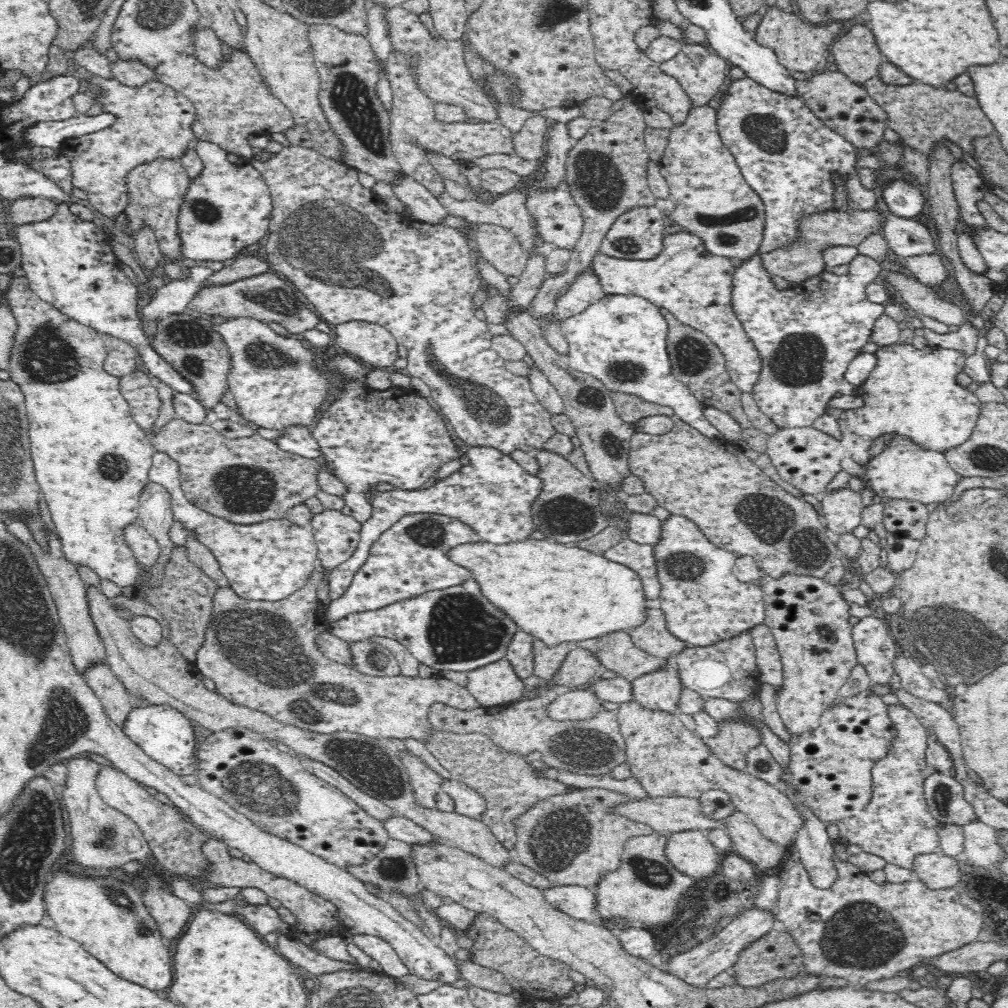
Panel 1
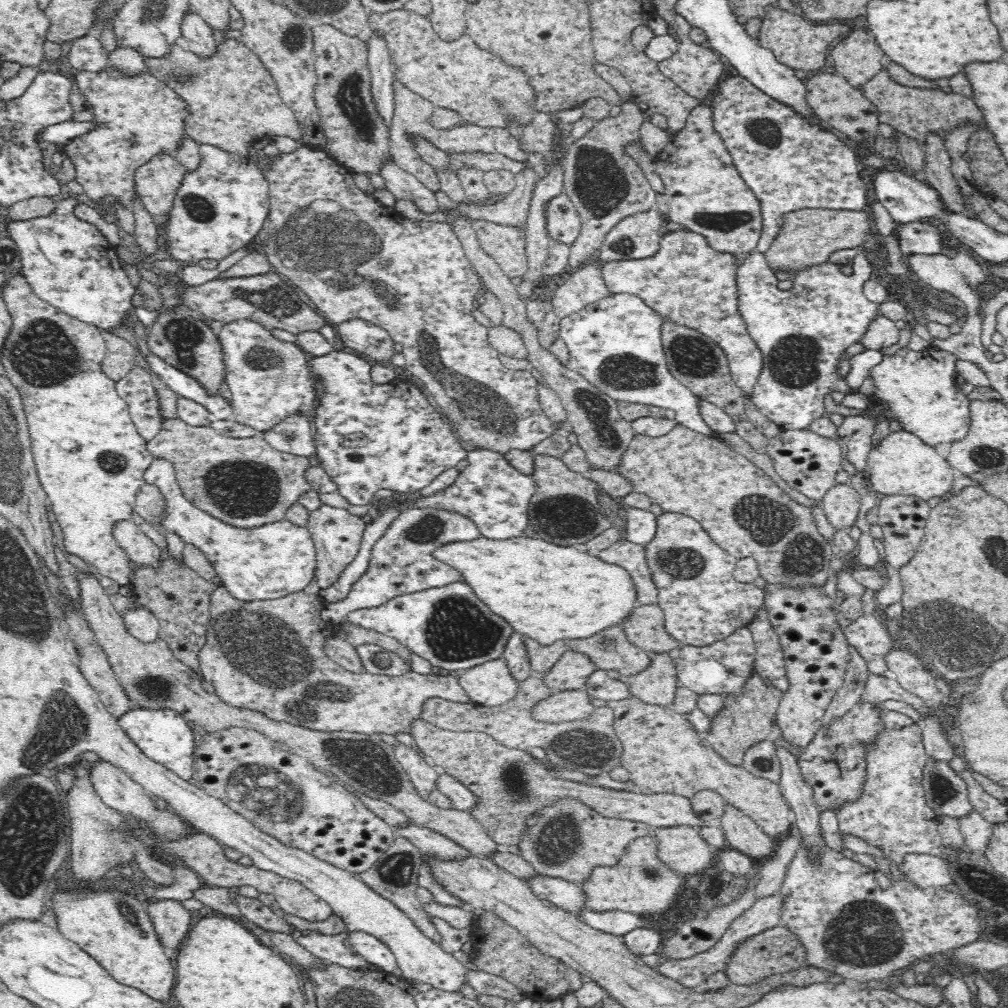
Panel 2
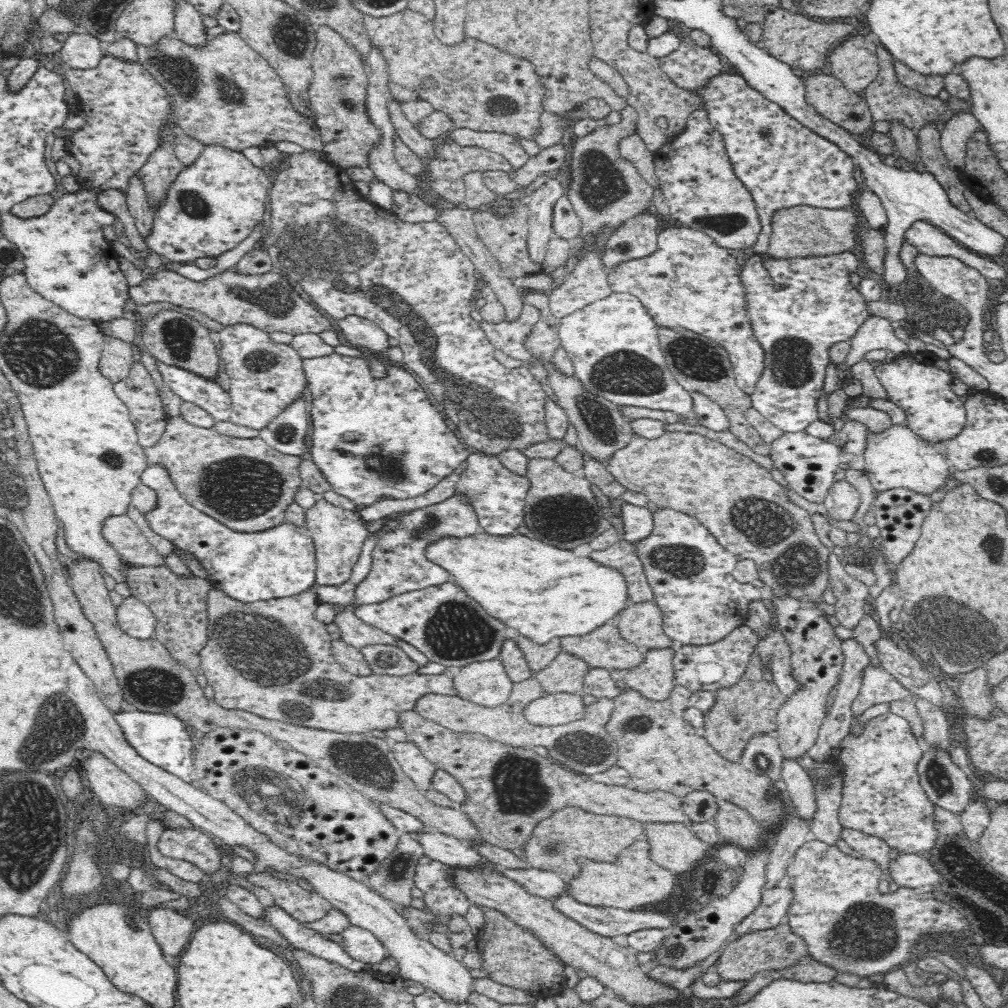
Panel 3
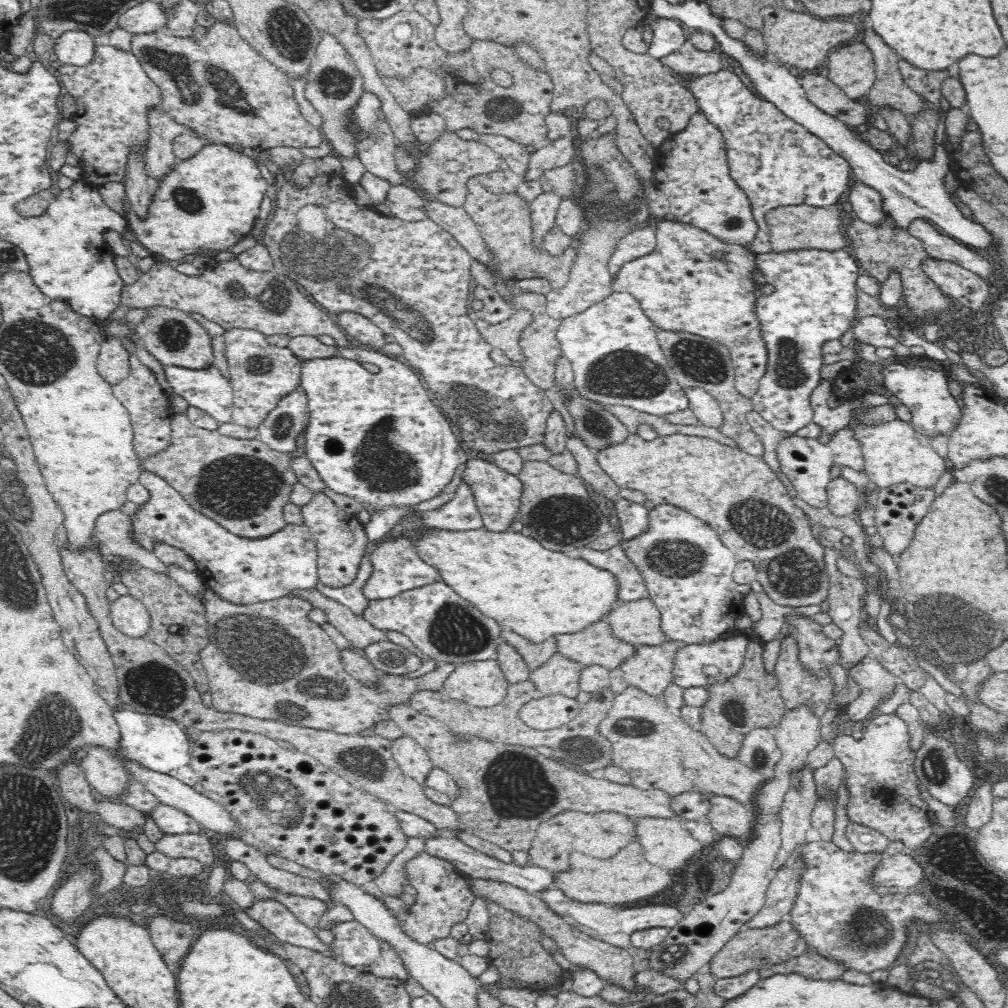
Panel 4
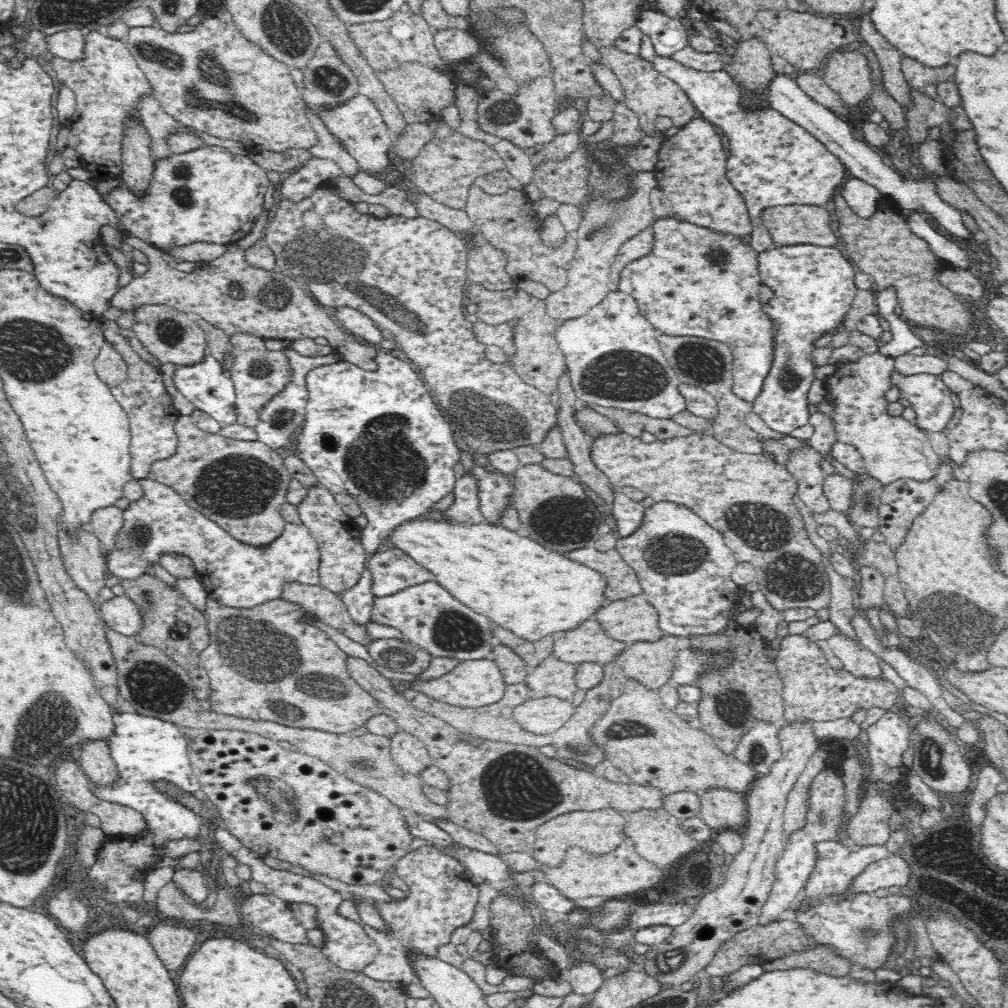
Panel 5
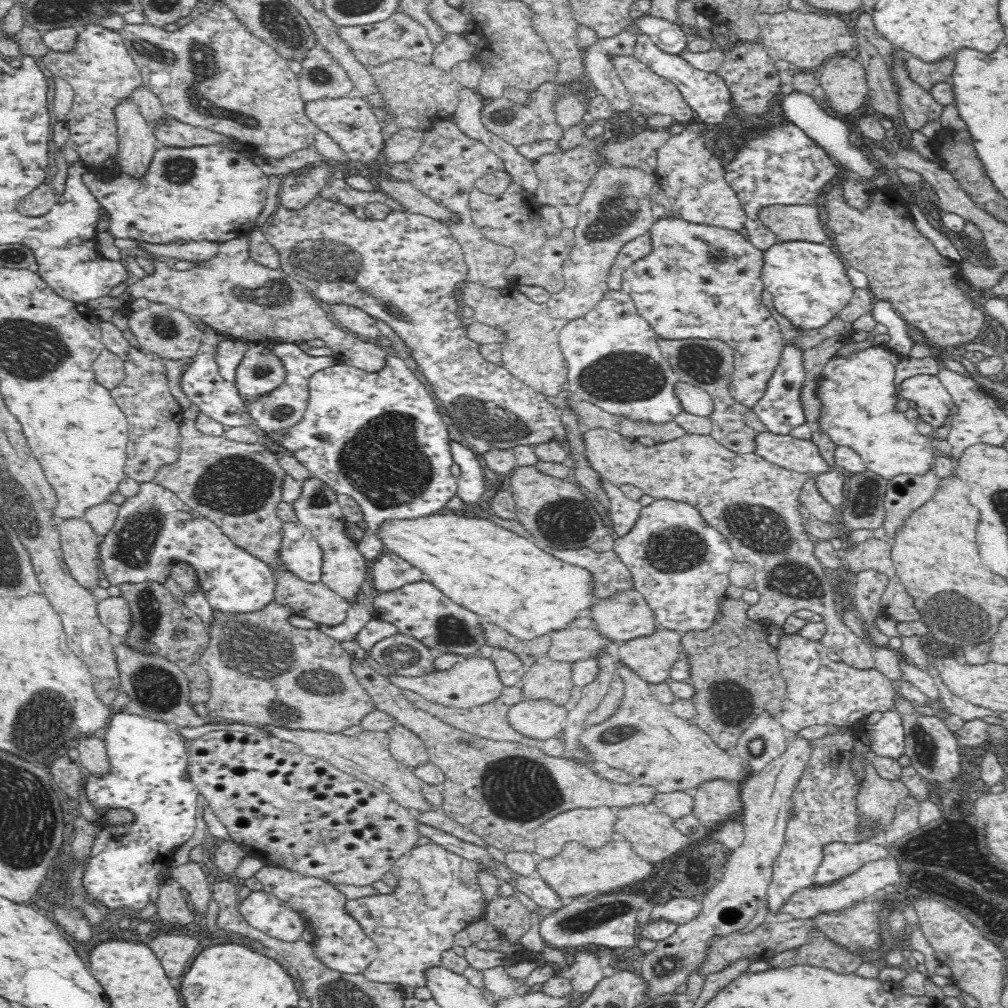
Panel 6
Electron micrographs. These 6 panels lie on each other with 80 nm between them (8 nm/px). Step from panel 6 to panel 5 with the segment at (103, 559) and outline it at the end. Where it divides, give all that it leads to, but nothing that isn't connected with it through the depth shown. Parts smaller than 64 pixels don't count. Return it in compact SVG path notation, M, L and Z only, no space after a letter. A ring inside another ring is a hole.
M150 478L139 482L142 491L144 491L142 498L131 501L128 507L123 510L124 522L122 522L118 534L114 536L114 548L103 549L107 572L110 572L110 576L119 580L134 580L142 576L153 576L153 566L159 563L163 554L176 553L188 556L195 566L196 576L205 587L209 599L233 609L254 609L258 605L281 599L284 588L293 581L304 586L319 585L319 562L321 559L319 544L310 530L302 523L287 523L284 533L271 545L265 549L258 549L237 541L216 522L193 510L174 489Z

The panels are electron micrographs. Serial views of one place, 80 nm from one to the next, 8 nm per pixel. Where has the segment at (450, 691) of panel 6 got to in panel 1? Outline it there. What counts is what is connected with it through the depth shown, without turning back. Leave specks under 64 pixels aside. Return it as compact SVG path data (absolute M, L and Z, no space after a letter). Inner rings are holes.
M497 660L466 672L466 689L481 706L510 703L522 696L525 681L512 669L510 661Z

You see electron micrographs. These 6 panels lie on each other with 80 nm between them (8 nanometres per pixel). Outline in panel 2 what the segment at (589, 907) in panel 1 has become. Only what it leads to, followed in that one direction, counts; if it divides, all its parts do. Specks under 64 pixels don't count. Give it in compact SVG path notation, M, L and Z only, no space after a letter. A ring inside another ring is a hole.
M536 874L523 880L530 885L532 893L538 898L547 900L572 914L585 907L584 891L576 882L545 874Z

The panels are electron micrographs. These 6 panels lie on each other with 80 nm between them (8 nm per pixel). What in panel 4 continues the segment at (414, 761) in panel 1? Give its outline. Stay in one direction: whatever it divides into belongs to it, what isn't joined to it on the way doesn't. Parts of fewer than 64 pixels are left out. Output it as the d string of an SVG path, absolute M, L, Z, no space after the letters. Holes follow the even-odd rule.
M406 736L392 740L390 749L393 759L403 773L424 784L426 774L433 768L426 749L416 740Z

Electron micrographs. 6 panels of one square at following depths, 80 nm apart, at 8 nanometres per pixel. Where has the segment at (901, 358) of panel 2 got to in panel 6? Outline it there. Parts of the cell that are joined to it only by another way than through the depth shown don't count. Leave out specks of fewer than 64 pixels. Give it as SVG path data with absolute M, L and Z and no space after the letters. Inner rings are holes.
M919 374L911 376L903 380L900 386L900 398L916 402L918 414L924 422L932 424L934 430L945 424L946 418L949 416L948 412L953 406L952 397L936 375Z

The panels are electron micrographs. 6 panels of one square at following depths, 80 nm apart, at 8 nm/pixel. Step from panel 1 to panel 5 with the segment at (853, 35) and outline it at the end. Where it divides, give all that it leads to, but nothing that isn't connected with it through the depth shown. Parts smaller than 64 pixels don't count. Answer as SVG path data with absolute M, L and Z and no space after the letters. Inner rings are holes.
M855 48L850 50L827 56L822 79L838 93L847 108L854 109L871 93L872 75L866 57Z

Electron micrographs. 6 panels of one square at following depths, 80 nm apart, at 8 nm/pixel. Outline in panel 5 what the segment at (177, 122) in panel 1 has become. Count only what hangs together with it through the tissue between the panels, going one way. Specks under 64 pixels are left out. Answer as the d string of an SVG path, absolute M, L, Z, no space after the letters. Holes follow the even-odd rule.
M99 30L85 32L84 54L80 60L66 60L59 56L52 56L49 60L60 83L72 89L75 94L75 114L70 119L70 134L68 144L76 147L80 152L85 168L90 172L93 179L107 181L114 179L121 174L121 142L124 132L124 120L128 116L139 114L137 105L142 94L152 94L152 87L148 79L144 76L144 71L140 70L136 59L130 54L125 46L125 41L120 41L108 35L102 35Z

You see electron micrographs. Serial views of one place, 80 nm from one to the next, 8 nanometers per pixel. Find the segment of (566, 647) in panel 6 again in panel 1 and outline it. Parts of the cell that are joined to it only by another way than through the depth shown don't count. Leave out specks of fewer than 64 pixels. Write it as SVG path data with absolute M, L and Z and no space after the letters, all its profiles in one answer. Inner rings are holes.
M612 632L576 646L592 651L605 670L613 670L629 681L664 666L665 659L638 648L626 632Z

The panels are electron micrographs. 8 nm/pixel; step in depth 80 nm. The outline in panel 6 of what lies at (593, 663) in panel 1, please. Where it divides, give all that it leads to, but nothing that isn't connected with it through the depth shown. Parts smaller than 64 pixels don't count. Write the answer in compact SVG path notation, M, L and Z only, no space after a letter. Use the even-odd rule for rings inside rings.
M546 656L545 658L536 659L522 676L522 682L518 686L522 686L522 696L524 699L546 699L555 705L563 705L569 707L567 702L572 692L571 663L554 661Z

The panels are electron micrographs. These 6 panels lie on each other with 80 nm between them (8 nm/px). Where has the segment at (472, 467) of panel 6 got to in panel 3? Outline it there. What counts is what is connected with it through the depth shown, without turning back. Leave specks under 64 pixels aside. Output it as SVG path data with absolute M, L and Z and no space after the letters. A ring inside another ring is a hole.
M460 493L438 504L395 517L395 524L377 539L372 551L372 566L368 576L356 588L358 605L378 604L392 596L439 586L450 581L448 571L429 561L424 550L430 542L444 536L472 536L482 531L478 515L466 495Z

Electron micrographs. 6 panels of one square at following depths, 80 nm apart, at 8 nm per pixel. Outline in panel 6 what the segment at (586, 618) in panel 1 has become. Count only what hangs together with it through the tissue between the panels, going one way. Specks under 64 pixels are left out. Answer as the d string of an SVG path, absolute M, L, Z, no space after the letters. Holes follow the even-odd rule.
M434 514L416 519L393 519L379 525L378 539L388 552L398 555L424 573L424 580L430 582L444 596L452 598L464 608L488 616L492 624L498 624L516 638L532 640L548 634L550 630L562 630L568 626L578 612L590 608L590 574L578 566L560 562L546 554L530 540L508 532L482 517L468 518L458 514Z

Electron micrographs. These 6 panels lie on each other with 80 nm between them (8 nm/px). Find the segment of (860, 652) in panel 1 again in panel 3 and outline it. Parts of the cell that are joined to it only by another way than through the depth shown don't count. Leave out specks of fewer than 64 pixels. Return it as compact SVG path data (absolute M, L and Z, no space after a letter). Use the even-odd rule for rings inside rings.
M868 600L864 605L864 618L856 625L856 628L848 629L842 625L838 625L832 626L832 631L834 631L834 634L839 639L846 640L846 638L853 638L857 640L871 657L871 664L879 666L880 661L878 661L878 657L876 657L876 647L872 644L874 644L876 640L880 640L884 634L873 613L874 606L872 606Z

